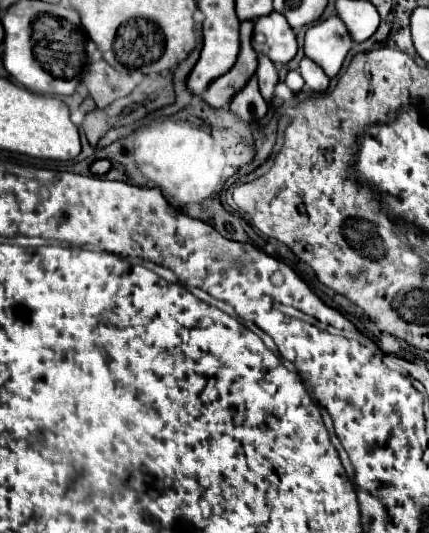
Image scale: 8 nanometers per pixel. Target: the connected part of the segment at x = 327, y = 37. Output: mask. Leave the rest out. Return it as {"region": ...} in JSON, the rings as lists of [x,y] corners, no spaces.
{"region":[[[339,17],[323,19],[309,27],[305,33],[305,57],[319,63],[329,79],[339,73],[349,47],[351,37]]]}

